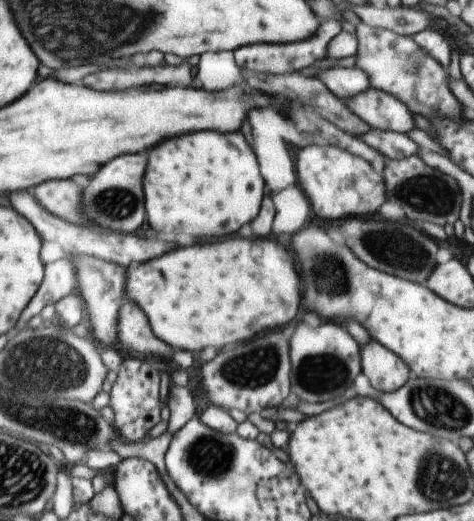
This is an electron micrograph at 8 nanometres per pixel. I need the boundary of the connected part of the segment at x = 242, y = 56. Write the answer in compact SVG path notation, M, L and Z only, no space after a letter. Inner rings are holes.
M324 21L318 25L316 33L312 33L312 37L300 41L300 43L284 43L284 45L246 45L246 47L240 47L232 52L234 55L234 61L244 69L250 69L250 71L266 71L266 73L290 73L290 71L300 71L320 59L326 57L326 47L330 43L332 37L336 37L340 33L340 25L336 21ZM276 65L280 65L280 69L276 69Z

